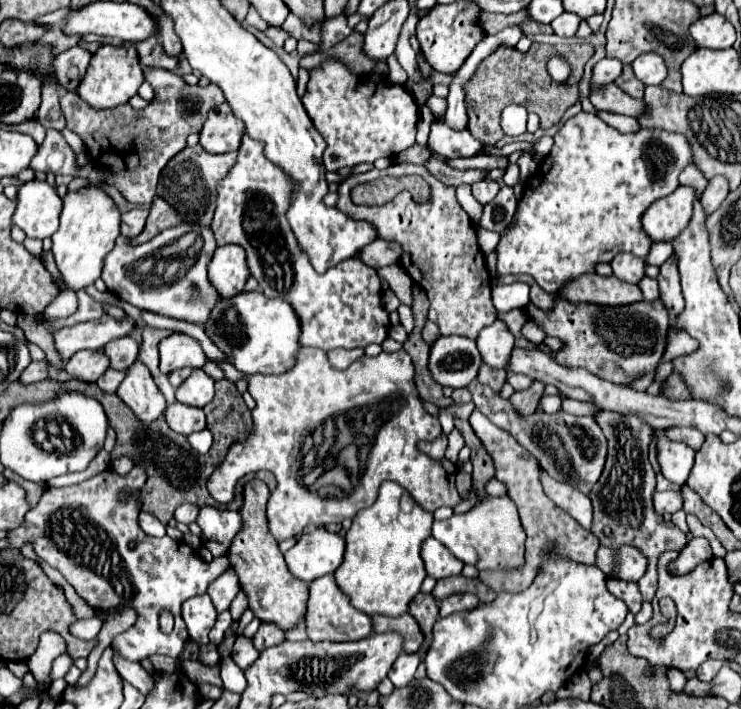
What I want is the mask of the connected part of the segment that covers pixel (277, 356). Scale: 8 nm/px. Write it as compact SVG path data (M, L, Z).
M244 291L230 299L220 299L204 329L212 343L222 349L228 361L244 375L282 375L296 365L300 351L300 319L282 297L270 299L262 291Z

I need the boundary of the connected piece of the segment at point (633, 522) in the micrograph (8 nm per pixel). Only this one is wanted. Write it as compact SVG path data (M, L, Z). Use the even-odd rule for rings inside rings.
M598 411L594 415L596 423L600 425L606 441L608 441L608 455L604 471L598 479L598 483L590 491L592 499L592 527L590 531L600 539L600 545L604 547L620 547L620 545L632 545L638 547L648 557L648 571L638 581L640 593L644 601L652 601L658 585L658 557L668 551L680 551L688 539L678 527L670 521L664 521L664 517L656 515L652 509L652 493L656 489L656 475L652 471L652 465L648 461L648 447L652 441L654 429L642 421L636 415L622 415L614 411ZM604 527L610 527L610 537L604 535Z

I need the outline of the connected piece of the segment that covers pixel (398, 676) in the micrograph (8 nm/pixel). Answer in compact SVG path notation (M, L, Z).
M402 653L388 673L394 687L408 685L414 679L414 673L416 673L416 667L420 665L420 661L422 661L422 657L418 653Z

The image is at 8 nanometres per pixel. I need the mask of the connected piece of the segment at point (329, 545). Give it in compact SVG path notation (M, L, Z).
M326 529L302 533L298 543L286 551L284 557L290 573L310 583L338 569L344 557L344 539Z

